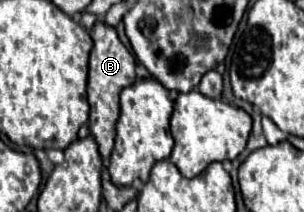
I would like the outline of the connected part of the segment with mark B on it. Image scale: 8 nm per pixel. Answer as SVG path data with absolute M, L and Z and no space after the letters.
M97 22L91 30L93 50L89 56L89 82L87 82L87 100L91 106L89 112L89 132L99 146L99 154L103 160L111 156L113 138L115 138L115 122L119 118L119 92L135 82L135 58L119 40L115 28Z

